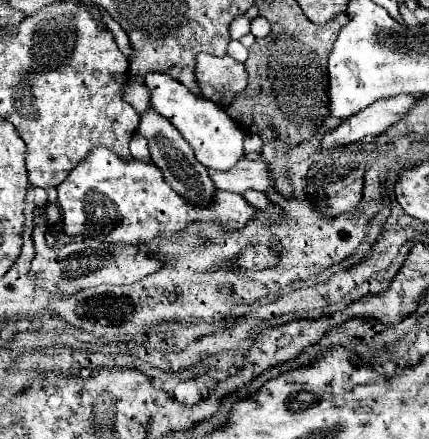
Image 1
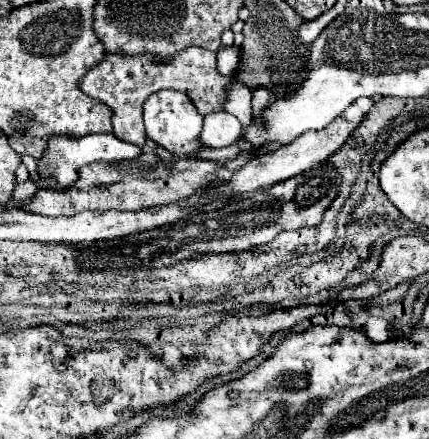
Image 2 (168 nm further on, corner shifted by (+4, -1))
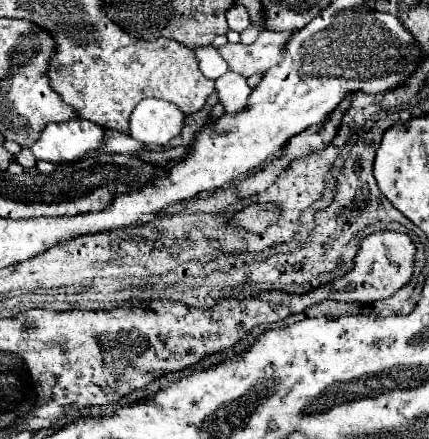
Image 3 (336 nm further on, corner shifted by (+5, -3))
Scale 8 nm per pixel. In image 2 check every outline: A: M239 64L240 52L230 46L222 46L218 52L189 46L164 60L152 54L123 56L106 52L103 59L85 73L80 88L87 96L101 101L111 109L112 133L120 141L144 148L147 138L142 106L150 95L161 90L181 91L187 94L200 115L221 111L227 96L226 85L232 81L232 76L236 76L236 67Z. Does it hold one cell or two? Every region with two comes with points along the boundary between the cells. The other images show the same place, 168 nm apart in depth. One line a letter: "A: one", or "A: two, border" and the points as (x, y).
A: two, border (216, 52), (216, 68), (223, 75), (231, 78)

